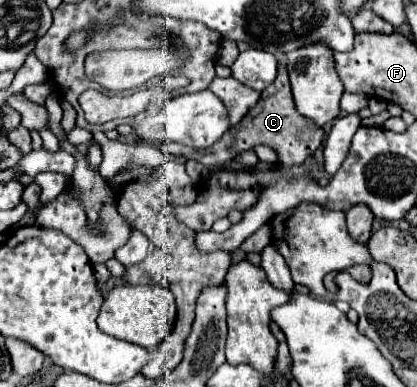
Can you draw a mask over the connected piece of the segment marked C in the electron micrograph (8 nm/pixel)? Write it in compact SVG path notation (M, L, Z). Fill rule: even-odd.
M279 64L277 80L261 92L261 102L243 118L241 124L233 126L217 144L213 144L207 150L193 150L191 146L181 146L181 144L175 144L175 142L163 142L161 150L169 156L181 156L183 154L185 158L199 160L205 168L213 168L213 166L221 168L225 162L233 160L243 150L251 150L257 144L265 144L265 146L271 146L271 148L277 150L279 164L291 166L291 164L297 164L297 162L305 162L305 158L311 156L321 146L323 136L325 136L323 128L319 128L309 118L297 114L287 70L285 70L283 64ZM295 120L297 120L297 130L295 130Z

